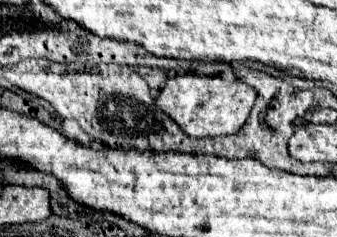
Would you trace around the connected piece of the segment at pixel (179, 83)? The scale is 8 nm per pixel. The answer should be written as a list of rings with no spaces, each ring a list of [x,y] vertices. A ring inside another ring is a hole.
[[[174,75],[166,81],[156,97],[156,105],[168,113],[178,127],[190,137],[218,137],[218,135],[232,135],[236,133],[256,101],[256,91],[242,83],[242,81],[224,81],[220,77],[204,77],[204,75]]]

